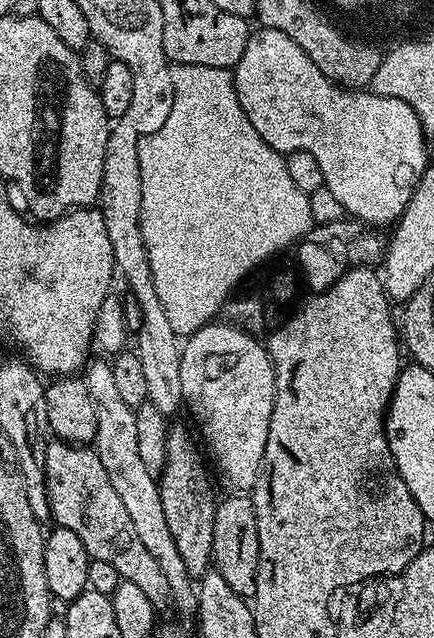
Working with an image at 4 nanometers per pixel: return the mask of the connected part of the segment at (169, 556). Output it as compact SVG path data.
M106 358L98 359L102 360L91 359L84 368L84 379L88 386L88 394L92 394L92 402L96 406L98 423L92 447L98 453L100 462L104 462L104 470L112 481L112 487L116 489L120 502L124 502L128 515L132 517L132 527L136 529L140 542L144 542L148 554L156 558L157 565L164 572L164 578L168 578L173 607L178 607L182 612L193 613L198 606L196 584L184 566L184 558L180 558L180 550L176 550L176 538L172 538L172 530L168 530L168 518L164 518L158 480L152 474L148 474L148 469L144 467L144 461L140 458L134 409L120 398L110 369L111 361Z

